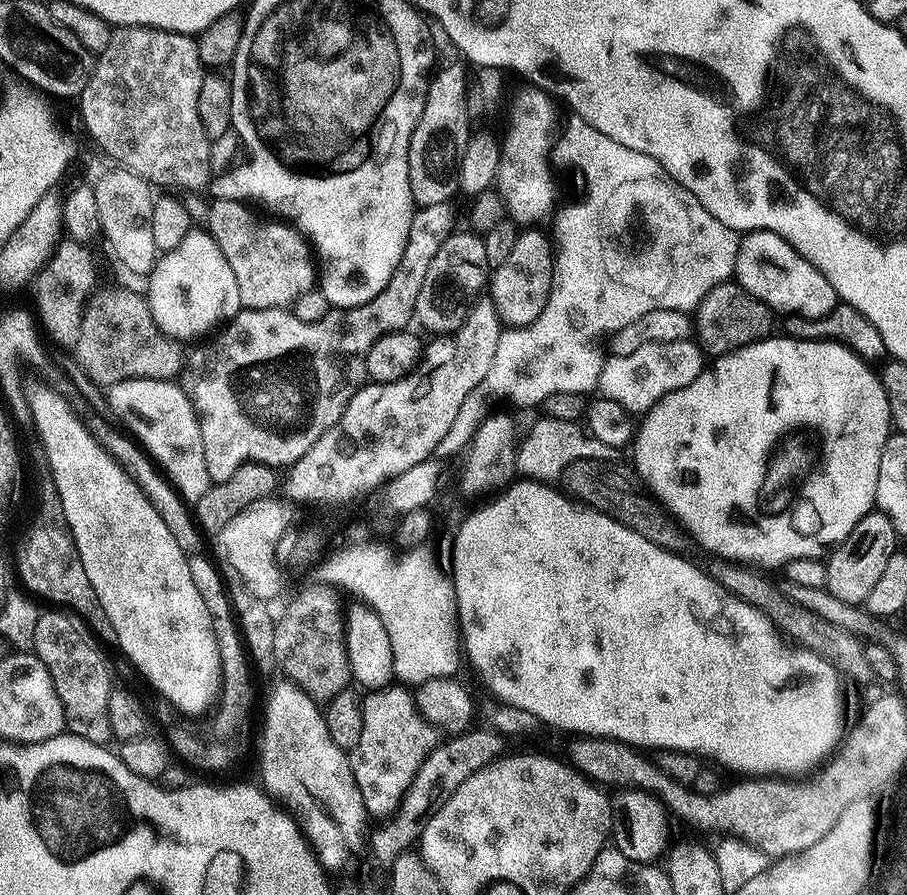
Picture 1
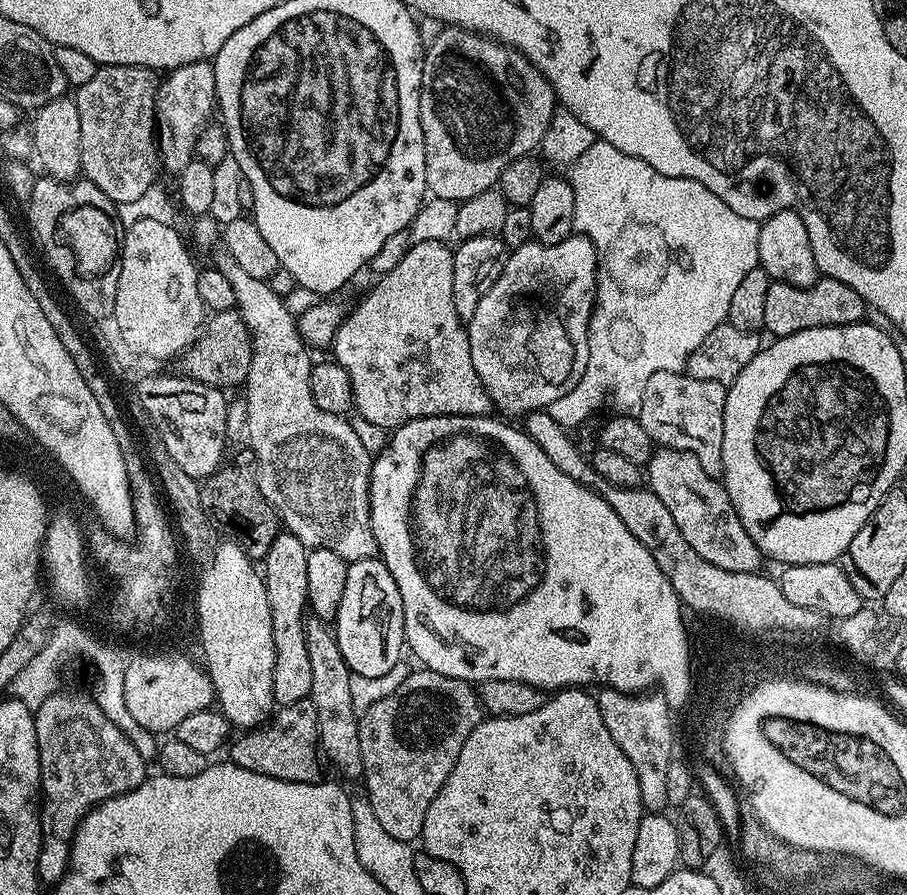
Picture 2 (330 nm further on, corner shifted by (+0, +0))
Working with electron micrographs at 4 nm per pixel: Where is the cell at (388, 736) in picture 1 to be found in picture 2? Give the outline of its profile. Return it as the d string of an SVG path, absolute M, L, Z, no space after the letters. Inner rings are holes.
M412 670L402 686L394 691L388 697L375 701L368 708L363 709L362 715L359 717L360 729L358 730L358 742L362 750L362 766L364 774L362 777L363 791L366 793L370 804L374 808L374 815L393 838L416 842L421 839L424 831L424 823L426 822L426 810L430 810L430 802L434 802L434 798L442 790L442 786L450 778L450 774L454 770L454 762L458 762L458 754L462 754L462 746L466 742L466 738L470 738L470 734L475 730L482 719L482 705L477 689L473 687L469 681L455 680L449 676L442 676L437 672L427 670Z

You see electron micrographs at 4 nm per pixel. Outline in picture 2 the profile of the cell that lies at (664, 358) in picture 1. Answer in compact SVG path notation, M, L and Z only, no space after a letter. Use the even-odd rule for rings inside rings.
M683 371L659 372L646 382L638 409L640 425L657 445L692 452L708 476L723 477L725 391L725 385L699 380Z

